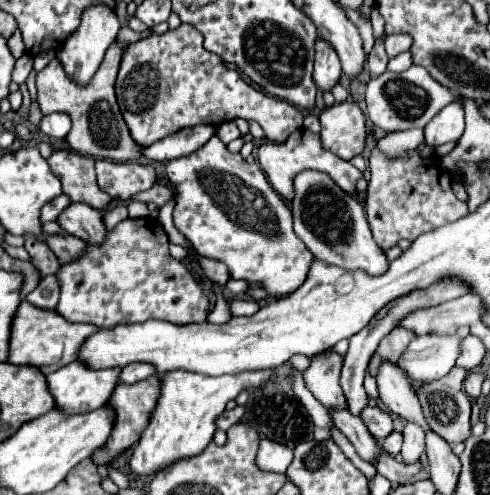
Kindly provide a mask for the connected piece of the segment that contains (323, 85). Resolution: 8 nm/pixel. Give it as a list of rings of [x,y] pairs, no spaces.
[[[317,40],[315,44],[315,70],[313,70],[313,82],[317,90],[321,92],[331,92],[331,88],[339,82],[341,78],[341,64],[337,60],[337,54],[329,44],[323,40]]]

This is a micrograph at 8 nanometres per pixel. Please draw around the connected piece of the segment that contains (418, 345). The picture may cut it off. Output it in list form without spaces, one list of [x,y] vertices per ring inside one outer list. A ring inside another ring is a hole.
[[[459,328],[455,336],[417,336],[399,358],[399,366],[405,374],[419,386],[419,382],[429,382],[445,376],[459,356],[459,340],[467,336],[467,328]]]

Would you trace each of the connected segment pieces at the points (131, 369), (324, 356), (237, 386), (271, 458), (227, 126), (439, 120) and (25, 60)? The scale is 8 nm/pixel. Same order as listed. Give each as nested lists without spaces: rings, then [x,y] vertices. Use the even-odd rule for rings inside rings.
[[[129,364],[123,368],[119,380],[125,382],[125,384],[133,384],[133,382],[139,382],[139,380],[145,380],[149,376],[155,374],[155,368],[153,364]]]
[[[327,350],[315,354],[311,358],[309,368],[303,372],[307,388],[327,408],[345,406],[345,396],[339,386],[341,364],[343,364],[343,356],[337,354],[335,350]]]
[[[175,370],[161,376],[161,396],[151,414],[147,430],[141,434],[133,456],[131,470],[139,476],[155,476],[161,470],[167,470],[179,460],[193,458],[201,454],[215,434],[215,418],[225,410],[225,404],[233,400],[241,390],[251,386],[261,386],[271,378],[269,372],[243,372],[241,376],[197,376],[193,372]]]
[[[263,438],[257,452],[257,466],[267,472],[285,472],[293,460],[293,450],[277,444],[269,438]]]
[[[223,122],[223,124],[221,124],[221,128],[217,130],[217,136],[221,136],[221,140],[223,140],[225,144],[229,144],[231,140],[239,138],[239,136],[241,136],[241,132],[239,132],[239,128],[237,128],[233,122]]]
[[[457,96],[425,126],[425,142],[439,146],[449,142],[449,138],[459,138],[463,132],[463,114],[463,100]]]
[[[23,54],[17,62],[15,62],[15,72],[13,72],[13,82],[23,84],[29,76],[29,72],[33,70],[33,56],[31,54]]]

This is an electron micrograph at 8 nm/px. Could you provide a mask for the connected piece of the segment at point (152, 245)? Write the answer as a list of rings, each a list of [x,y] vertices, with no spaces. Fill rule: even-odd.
[[[127,218],[107,232],[101,244],[89,244],[81,256],[63,264],[57,272],[61,298],[57,312],[71,322],[89,322],[97,328],[115,328],[121,324],[137,324],[149,318],[167,320],[171,324],[193,324],[207,322],[209,300],[201,286],[195,282],[193,274],[169,254],[169,238],[163,226],[151,218]]]

